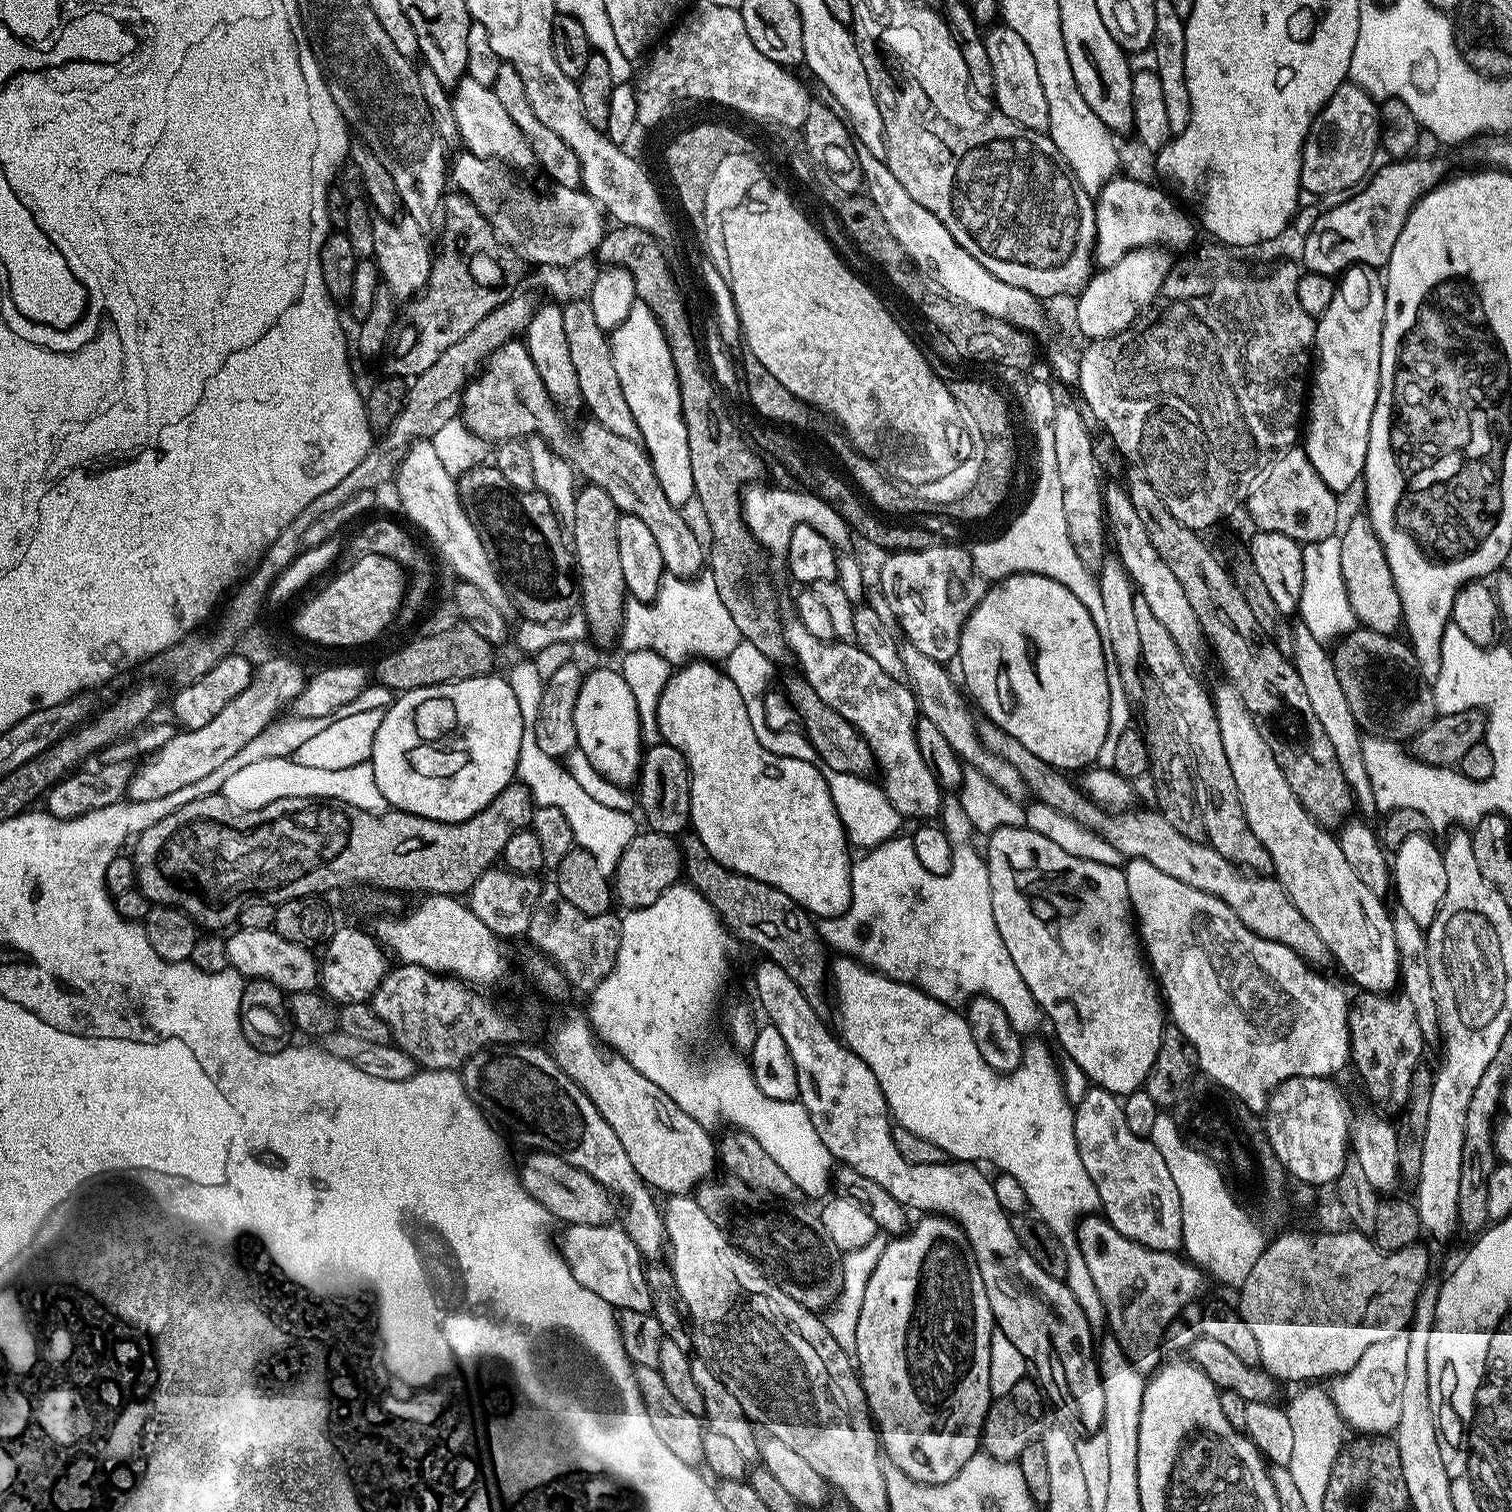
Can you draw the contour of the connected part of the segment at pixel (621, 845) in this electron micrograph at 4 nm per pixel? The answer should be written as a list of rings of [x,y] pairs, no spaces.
[[[526,660],[526,662],[514,665],[512,670],[507,672],[506,679],[514,692],[514,698],[518,701],[518,708],[523,718],[522,746],[516,763],[515,779],[528,787],[528,791],[532,793],[533,805],[554,807],[562,812],[573,832],[575,843],[597,860],[598,870],[604,876],[611,877],[616,871],[626,846],[630,846],[630,842],[636,837],[638,831],[636,816],[631,812],[612,810],[607,806],[602,806],[578,786],[578,783],[569,774],[567,767],[557,757],[542,754],[542,749],[538,747],[534,726],[537,725],[544,682],[538,675],[534,662]]]

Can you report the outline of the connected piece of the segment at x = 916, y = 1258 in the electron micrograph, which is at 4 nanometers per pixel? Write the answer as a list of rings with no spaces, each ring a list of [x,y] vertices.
[[[924,1214],[919,1219],[920,1221],[917,1224],[915,1221],[907,1232],[889,1239],[886,1250],[882,1250],[882,1258],[878,1258],[878,1266],[874,1266],[874,1274],[870,1274],[866,1294],[862,1298],[862,1314],[858,1314],[854,1364],[858,1369],[868,1410],[879,1433],[879,1442],[887,1463],[902,1470],[902,1474],[906,1474],[912,1480],[923,1484],[945,1484],[958,1474],[958,1470],[962,1470],[962,1466],[966,1466],[966,1462],[970,1462],[970,1458],[976,1455],[982,1444],[984,1419],[988,1413],[988,1405],[994,1399],[990,1390],[990,1342],[994,1321],[990,1310],[990,1298],[986,1298],[986,1286],[982,1286],[982,1274],[978,1270],[974,1250],[960,1225],[949,1220],[947,1216],[935,1214]]]

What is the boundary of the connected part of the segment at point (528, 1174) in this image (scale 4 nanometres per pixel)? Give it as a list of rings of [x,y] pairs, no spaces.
[[[549,1152],[527,1153],[528,1157],[518,1164],[520,1184],[533,1200],[537,1200],[551,1217],[557,1216],[564,1220],[565,1225],[570,1224],[607,1224],[613,1218],[612,1203],[614,1197],[607,1188],[598,1183],[590,1174],[586,1174],[581,1168],[576,1168],[570,1162],[566,1162],[560,1156]]]

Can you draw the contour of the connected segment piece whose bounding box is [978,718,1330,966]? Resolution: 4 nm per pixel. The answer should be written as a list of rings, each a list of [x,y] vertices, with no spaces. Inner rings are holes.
[[[981,719],[978,727],[982,743],[994,754],[1010,762],[1010,766],[1014,766],[1018,774],[1022,774],[1027,791],[1031,795],[1033,792],[1036,795],[1033,797],[1039,803],[1054,806],[1054,810],[1074,818],[1082,826],[1104,836],[1106,842],[1110,842],[1113,849],[1119,855],[1121,852],[1124,858],[1150,862],[1150,866],[1158,866],[1162,874],[1170,874],[1170,878],[1178,878],[1178,882],[1186,882],[1194,886],[1194,890],[1202,890],[1218,897],[1222,902],[1226,902],[1226,906],[1230,906],[1230,910],[1234,910],[1234,914],[1238,914],[1238,922],[1242,922],[1242,926],[1246,926],[1262,939],[1290,946],[1290,950],[1297,952],[1313,966],[1329,963],[1330,953],[1326,942],[1322,942],[1322,938],[1318,938],[1318,930],[1314,930],[1314,926],[1310,926],[1310,922],[1302,918],[1298,906],[1294,906],[1290,894],[1286,894],[1279,880],[1268,874],[1245,870],[1241,865],[1222,858],[1222,854],[1218,854],[1218,850],[1214,850],[1211,844],[1194,842],[1178,834],[1178,830],[1174,830],[1174,826],[1166,822],[1159,810],[1120,810],[1109,814],[1099,804],[1092,803],[1073,781],[1071,784],[1061,769],[1052,768],[1034,754],[1030,754],[1030,750],[1026,750],[1026,746],[1022,746],[1018,738],[1006,734],[991,720]]]

